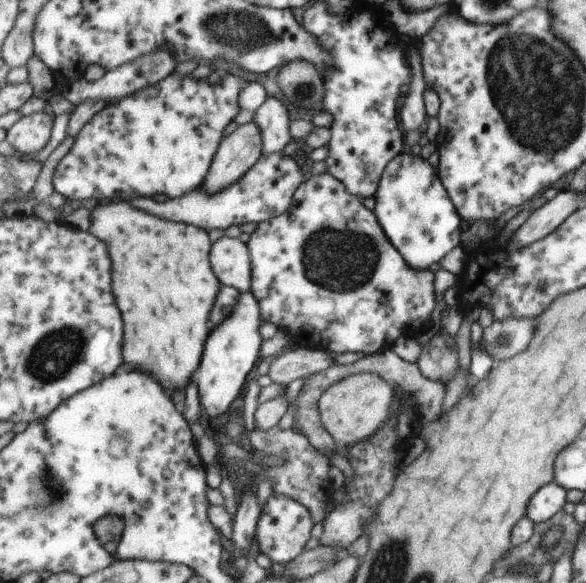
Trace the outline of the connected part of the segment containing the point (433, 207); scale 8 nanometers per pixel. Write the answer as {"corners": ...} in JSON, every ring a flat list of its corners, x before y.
{"corners":[[409,151,401,152,397,160,389,164,389,172,385,172,385,180,381,180,381,192,376,192,373,200,373,212,380,228,409,268,427,270,431,264,439,262,461,244,461,218,447,190,441,185,437,169,419,155,414,156]]}

